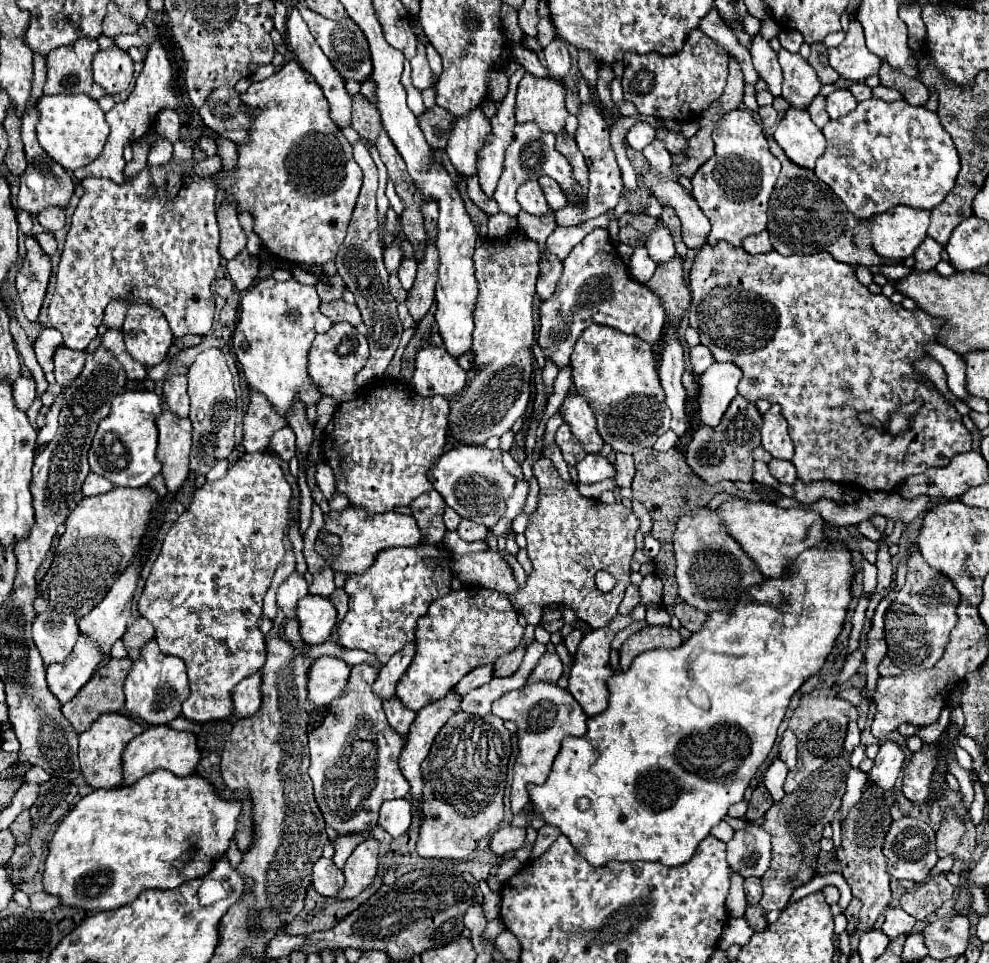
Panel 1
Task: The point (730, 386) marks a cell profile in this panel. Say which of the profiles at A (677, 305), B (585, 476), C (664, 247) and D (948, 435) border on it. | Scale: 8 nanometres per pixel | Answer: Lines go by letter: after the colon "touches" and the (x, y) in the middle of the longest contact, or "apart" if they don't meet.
A: apart
B: apart
C: apart
D: touches (737, 367)

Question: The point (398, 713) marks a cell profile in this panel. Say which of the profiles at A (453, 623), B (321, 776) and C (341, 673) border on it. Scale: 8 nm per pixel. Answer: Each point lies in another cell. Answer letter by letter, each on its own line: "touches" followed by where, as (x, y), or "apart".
A: touches (404, 705)
B: touches (388, 721)
C: apart

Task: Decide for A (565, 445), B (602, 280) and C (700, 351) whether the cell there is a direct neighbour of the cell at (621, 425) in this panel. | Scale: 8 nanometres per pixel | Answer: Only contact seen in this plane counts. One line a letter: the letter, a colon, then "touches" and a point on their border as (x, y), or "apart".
A: apart
B: touches (612, 328)
C: apart

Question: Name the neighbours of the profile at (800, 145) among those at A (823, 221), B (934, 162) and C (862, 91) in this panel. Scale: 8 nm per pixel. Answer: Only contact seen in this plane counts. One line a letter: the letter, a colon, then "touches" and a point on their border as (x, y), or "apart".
A: touches (788, 156)
B: touches (824, 149)
C: apart

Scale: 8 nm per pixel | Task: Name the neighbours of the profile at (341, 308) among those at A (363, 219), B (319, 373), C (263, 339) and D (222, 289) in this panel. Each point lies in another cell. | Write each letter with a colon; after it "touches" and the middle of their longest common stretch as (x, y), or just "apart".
A: touches (359, 311)
B: touches (345, 323)
C: touches (324, 314)
D: apart

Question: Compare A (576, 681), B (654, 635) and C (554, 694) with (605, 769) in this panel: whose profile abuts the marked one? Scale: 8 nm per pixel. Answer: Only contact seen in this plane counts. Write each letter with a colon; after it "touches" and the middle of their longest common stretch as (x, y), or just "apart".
A: touches (608, 697)
B: touches (648, 651)
C: touches (554, 759)

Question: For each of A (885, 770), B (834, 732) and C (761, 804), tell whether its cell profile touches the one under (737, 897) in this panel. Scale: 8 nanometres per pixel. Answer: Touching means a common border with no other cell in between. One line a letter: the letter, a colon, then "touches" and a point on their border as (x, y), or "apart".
A: apart
B: apart
C: apart

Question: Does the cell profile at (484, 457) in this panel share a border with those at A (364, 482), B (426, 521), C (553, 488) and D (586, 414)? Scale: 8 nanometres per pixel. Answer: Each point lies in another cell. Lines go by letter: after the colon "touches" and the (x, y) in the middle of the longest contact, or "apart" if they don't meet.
A: touches (431, 468)
B: touches (440, 495)
C: apart
D: apart

